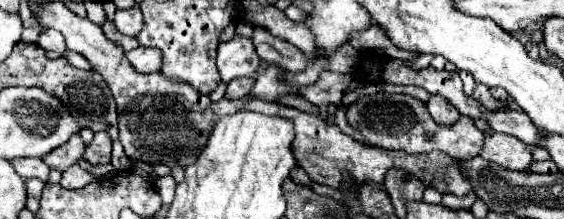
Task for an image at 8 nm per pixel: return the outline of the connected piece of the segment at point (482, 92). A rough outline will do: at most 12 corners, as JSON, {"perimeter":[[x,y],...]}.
{"perimeter":[[476,85],[474,99],[490,111],[506,107],[490,95],[486,85]]}

